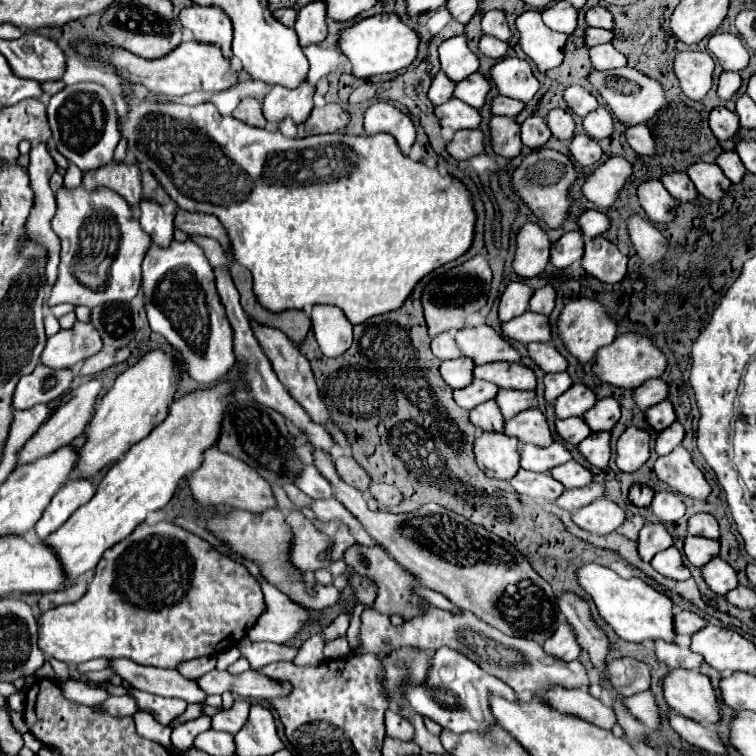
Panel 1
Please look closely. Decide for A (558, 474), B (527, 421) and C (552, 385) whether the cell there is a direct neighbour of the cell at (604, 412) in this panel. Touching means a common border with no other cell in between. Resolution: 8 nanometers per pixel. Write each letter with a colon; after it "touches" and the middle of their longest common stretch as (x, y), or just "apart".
A: apart
B: apart
C: apart

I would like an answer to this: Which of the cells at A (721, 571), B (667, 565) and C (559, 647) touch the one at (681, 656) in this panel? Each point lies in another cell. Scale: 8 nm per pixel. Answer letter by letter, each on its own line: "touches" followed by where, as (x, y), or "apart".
A: apart
B: apart
C: apart

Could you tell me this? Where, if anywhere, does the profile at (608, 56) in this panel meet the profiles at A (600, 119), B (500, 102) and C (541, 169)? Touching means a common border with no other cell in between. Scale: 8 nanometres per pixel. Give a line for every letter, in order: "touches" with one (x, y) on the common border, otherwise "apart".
A: apart
B: apart
C: apart

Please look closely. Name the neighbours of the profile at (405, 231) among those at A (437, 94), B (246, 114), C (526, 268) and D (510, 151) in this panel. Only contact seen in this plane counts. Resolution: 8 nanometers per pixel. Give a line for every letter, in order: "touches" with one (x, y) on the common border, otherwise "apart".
A: apart
B: touches (247, 123)
C: apart
D: apart

